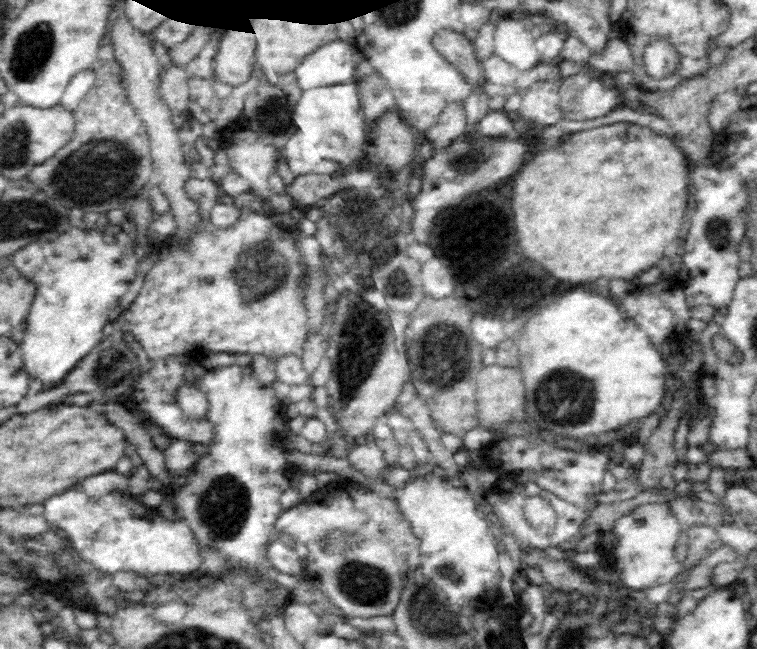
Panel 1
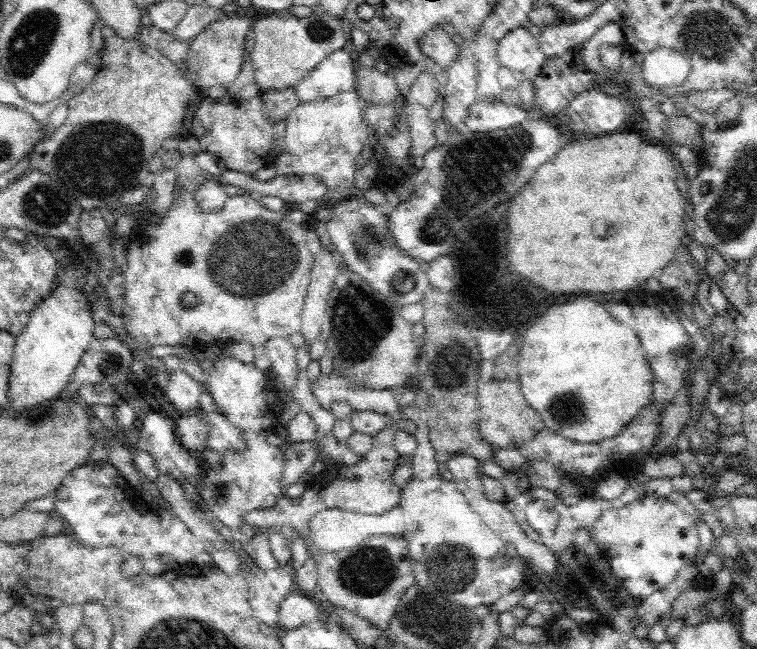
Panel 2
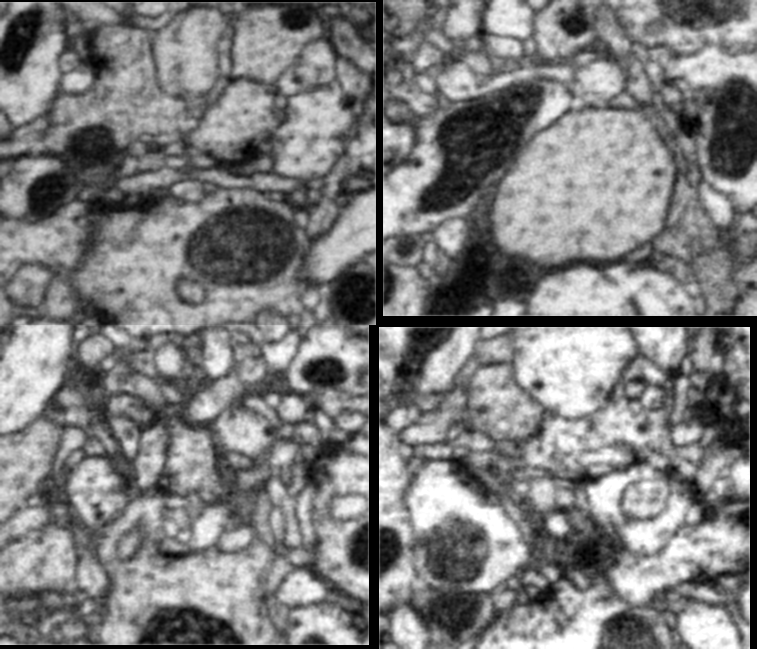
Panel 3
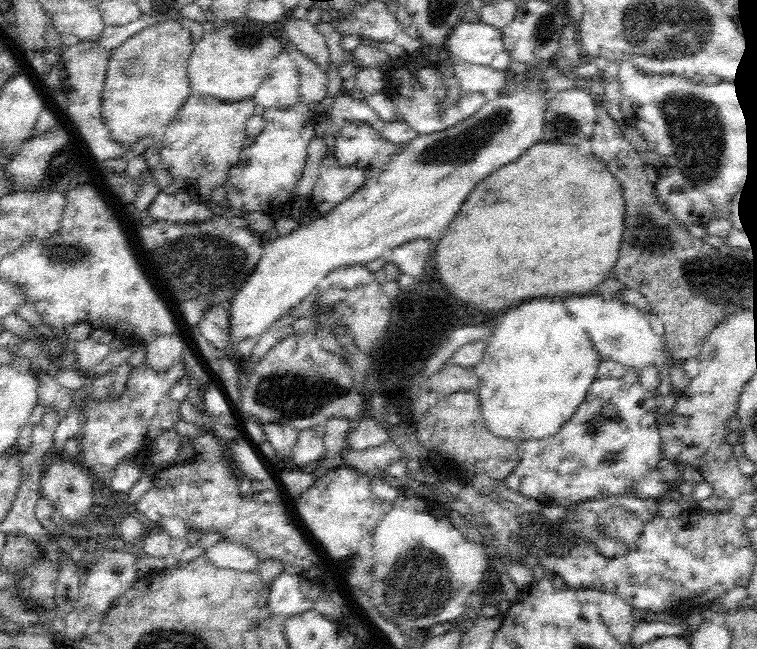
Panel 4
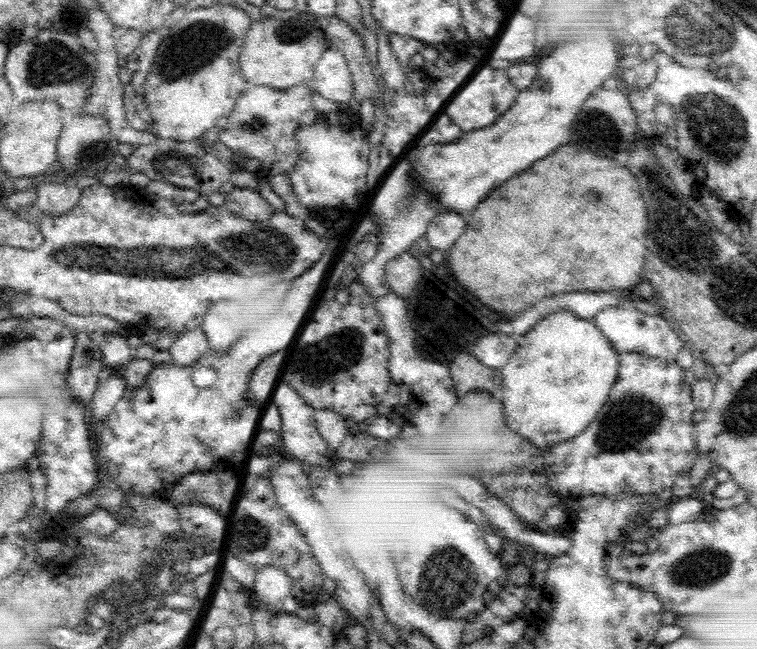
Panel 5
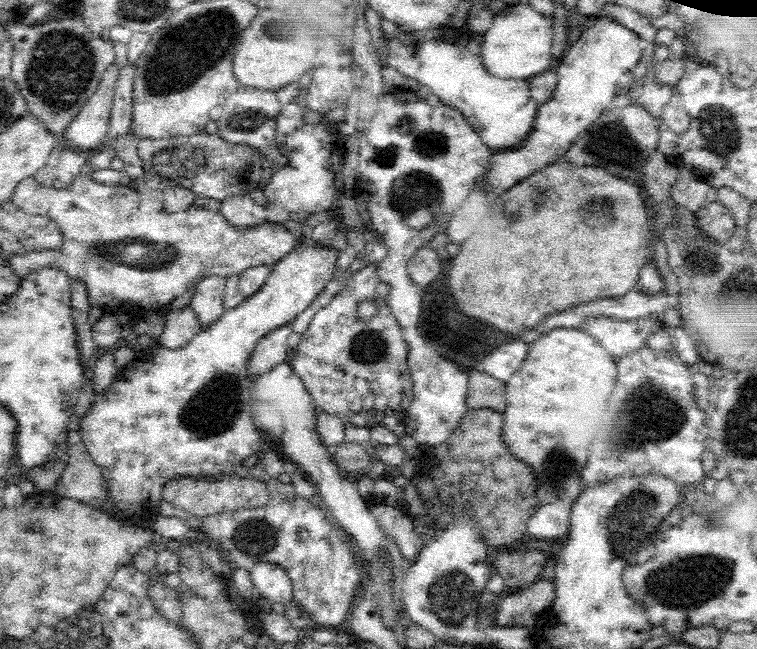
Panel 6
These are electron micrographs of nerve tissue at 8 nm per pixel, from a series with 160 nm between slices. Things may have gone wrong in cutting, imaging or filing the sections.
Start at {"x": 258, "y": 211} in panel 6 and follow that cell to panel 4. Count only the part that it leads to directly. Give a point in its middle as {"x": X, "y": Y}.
{"x": 176, "y": 208}

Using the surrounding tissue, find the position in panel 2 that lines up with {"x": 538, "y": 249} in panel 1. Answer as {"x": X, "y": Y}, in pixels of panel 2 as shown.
{"x": 541, "y": 257}

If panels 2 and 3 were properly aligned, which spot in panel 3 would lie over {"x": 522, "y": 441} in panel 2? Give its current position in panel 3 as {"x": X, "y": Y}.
{"x": 520, "y": 419}

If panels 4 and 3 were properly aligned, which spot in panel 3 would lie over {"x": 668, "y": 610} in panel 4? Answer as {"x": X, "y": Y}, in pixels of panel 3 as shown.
{"x": 705, "y": 584}

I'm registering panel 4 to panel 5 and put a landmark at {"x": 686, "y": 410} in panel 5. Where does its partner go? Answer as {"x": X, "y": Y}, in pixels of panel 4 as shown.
{"x": 660, "y": 405}

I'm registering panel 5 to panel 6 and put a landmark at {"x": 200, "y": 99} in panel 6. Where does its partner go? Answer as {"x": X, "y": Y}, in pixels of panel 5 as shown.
{"x": 205, "y": 103}

